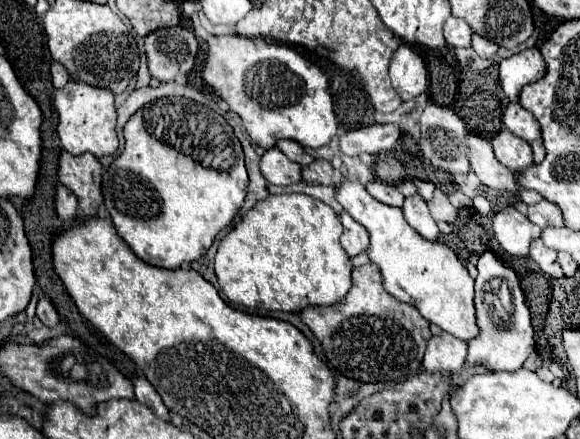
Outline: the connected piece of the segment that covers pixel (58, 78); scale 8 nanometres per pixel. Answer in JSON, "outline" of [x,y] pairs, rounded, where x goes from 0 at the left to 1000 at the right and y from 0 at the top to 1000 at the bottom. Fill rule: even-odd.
{"outline":[[[100,139],[90,144],[90,153],[86,153],[86,171],[90,171],[90,194],[93,194],[97,203],[107,198],[107,194],[114,194],[114,185],[117,185],[117,166],[114,166],[114,157],[110,157]]]}

